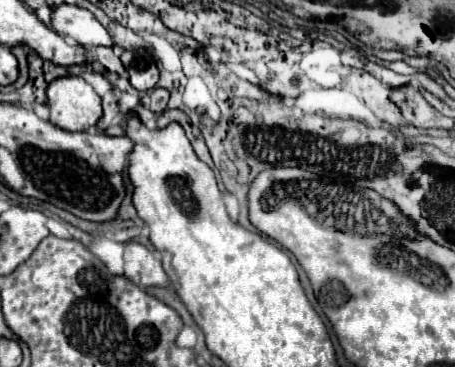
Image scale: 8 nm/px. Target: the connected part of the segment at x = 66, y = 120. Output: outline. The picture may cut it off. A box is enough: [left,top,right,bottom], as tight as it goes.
[47,75,103,133]

